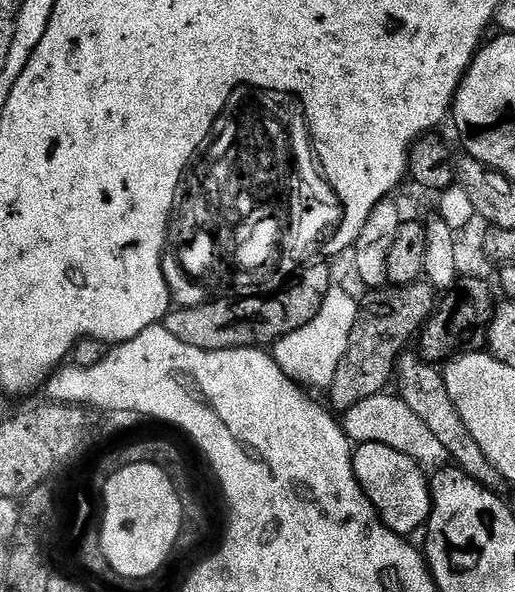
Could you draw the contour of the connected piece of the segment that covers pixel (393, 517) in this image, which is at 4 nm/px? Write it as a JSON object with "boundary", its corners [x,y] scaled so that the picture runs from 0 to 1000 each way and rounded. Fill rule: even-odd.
{"boundary":[[[705,748],[687,758],[685,792],[701,824],[763,900],[794,909],[831,883],[841,860],[837,811],[810,777],[742,748]]]}

